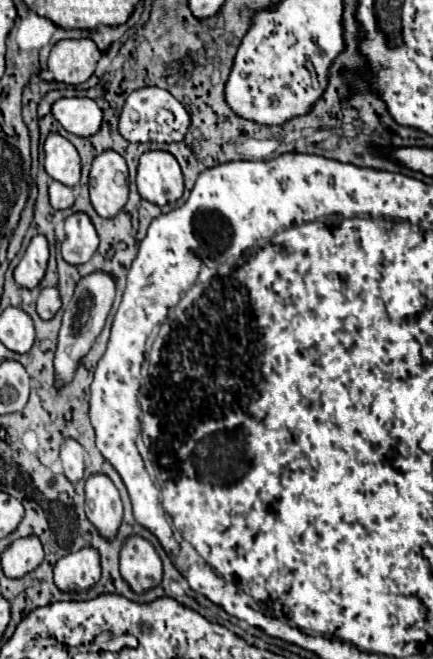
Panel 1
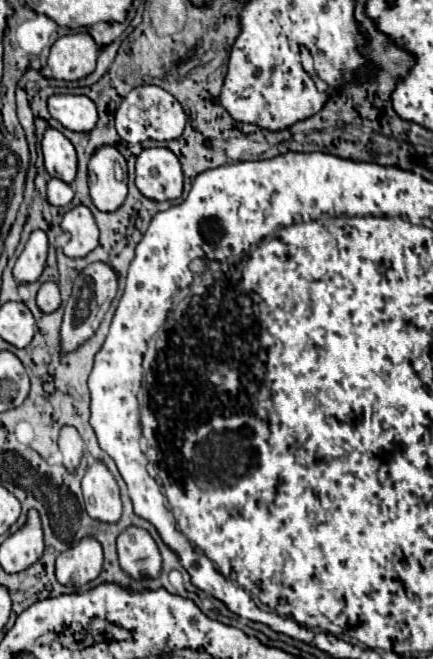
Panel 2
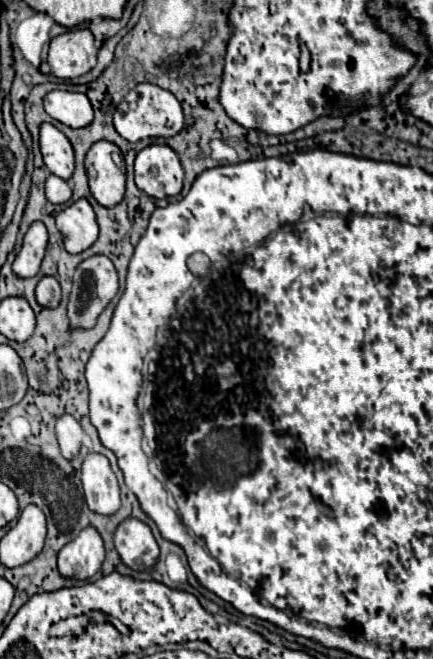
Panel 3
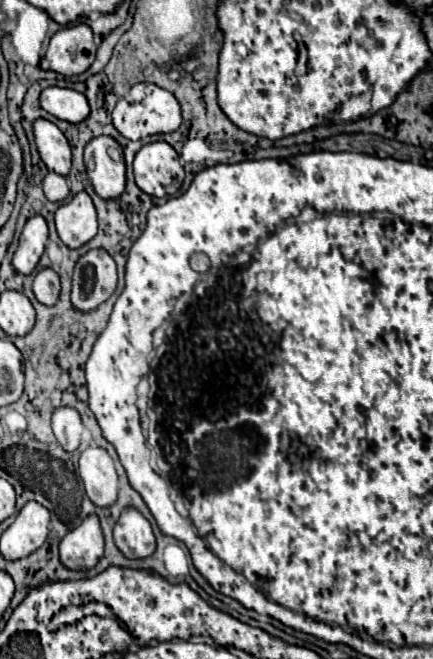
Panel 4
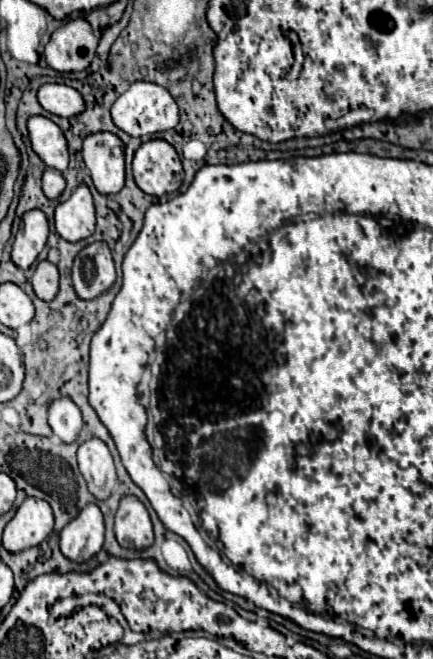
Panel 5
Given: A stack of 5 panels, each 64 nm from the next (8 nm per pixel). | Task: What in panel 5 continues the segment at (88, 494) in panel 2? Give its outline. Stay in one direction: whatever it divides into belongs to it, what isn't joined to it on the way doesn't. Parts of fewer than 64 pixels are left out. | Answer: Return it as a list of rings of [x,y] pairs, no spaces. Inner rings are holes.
[[[90,438],[80,444],[78,468],[88,484],[88,490],[94,494],[96,500],[106,500],[112,496],[118,478],[112,454],[102,440]]]

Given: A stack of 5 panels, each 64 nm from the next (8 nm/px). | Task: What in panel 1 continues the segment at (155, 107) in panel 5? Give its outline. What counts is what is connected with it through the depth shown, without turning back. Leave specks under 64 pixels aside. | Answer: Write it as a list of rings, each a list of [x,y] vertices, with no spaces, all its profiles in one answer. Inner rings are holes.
[[[140,88],[126,98],[126,104],[120,114],[120,134],[128,142],[182,142],[190,128],[190,116],[186,108],[162,88]]]

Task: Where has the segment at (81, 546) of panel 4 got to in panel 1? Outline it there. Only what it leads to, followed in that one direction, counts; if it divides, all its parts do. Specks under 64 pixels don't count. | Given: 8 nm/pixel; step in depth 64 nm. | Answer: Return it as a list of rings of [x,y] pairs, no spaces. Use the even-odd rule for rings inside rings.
[[[84,548],[72,556],[64,556],[54,566],[54,584],[62,592],[82,594],[100,580],[100,558],[94,548]]]

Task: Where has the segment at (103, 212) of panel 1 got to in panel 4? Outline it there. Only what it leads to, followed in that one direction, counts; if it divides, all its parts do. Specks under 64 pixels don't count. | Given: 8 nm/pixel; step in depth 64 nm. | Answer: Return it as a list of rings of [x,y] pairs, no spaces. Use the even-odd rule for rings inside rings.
[[[98,136],[96,140],[90,140],[84,150],[84,164],[90,182],[102,200],[120,198],[126,182],[126,166],[122,148],[116,140],[110,136]]]

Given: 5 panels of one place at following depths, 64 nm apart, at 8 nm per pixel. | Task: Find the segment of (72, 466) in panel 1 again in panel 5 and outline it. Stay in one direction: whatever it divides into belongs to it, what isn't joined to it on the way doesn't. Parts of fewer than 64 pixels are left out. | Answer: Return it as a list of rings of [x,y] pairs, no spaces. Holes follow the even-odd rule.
[[[60,398],[50,404],[48,422],[50,422],[54,436],[58,436],[66,444],[76,442],[82,430],[82,414],[70,398]]]

